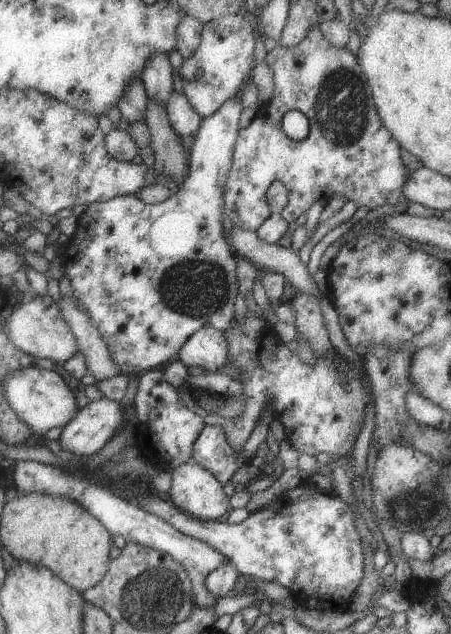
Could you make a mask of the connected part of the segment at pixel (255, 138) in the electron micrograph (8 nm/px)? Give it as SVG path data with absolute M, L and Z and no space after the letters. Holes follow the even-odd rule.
M318 21L307 30L305 38L292 48L274 48L272 54L265 56L265 64L273 72L273 92L261 120L253 117L245 128L239 129L233 146L233 162L225 178L223 188L223 214L229 218L232 226L253 232L271 214L265 192L271 182L281 182L287 189L287 204L280 215L291 225L303 212L307 212L312 202L328 201L332 196L343 196L345 200L355 202L355 206L365 206L367 210L389 204L408 205L401 194L401 186L407 178L407 168L401 159L401 147L393 139L389 130L382 124L374 107L370 85L362 73L354 54L347 48L335 48L323 38ZM285 112L301 112L308 120L307 136L299 142L289 140L281 128Z

